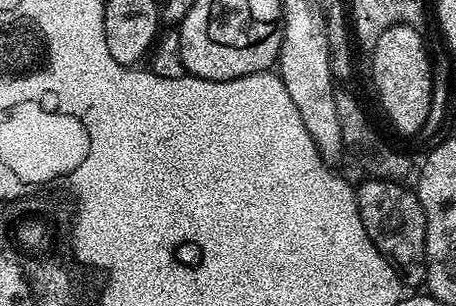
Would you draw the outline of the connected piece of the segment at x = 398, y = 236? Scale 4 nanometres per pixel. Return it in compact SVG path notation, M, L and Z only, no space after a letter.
M367 178L363 185L358 185L355 197L365 234L369 234L373 246L395 265L404 285L422 285L427 278L427 223L418 195L403 187L407 186L393 180Z

